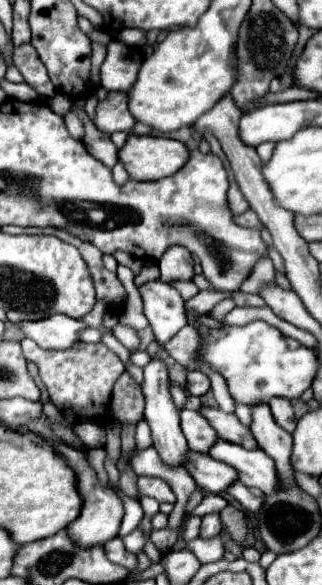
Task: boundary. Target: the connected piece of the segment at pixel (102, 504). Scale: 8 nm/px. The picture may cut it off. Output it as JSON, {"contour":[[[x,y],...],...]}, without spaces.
{"contour":[[[51,442],[55,452],[65,458],[65,462],[73,468],[75,478],[77,478],[77,490],[83,498],[83,508],[81,514],[67,526],[67,536],[81,548],[91,548],[91,546],[103,546],[105,542],[113,540],[119,534],[121,518],[123,518],[123,502],[121,498],[111,490],[99,484],[95,470],[89,466],[87,456],[81,450],[75,450],[63,442]]]}

